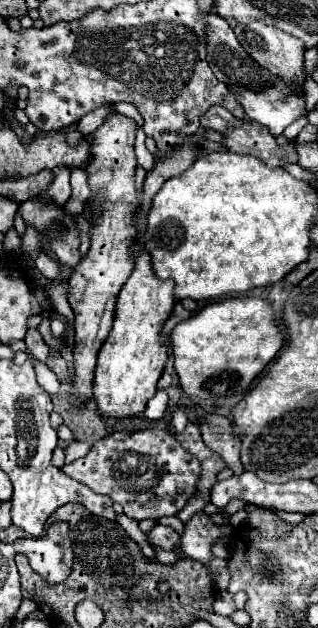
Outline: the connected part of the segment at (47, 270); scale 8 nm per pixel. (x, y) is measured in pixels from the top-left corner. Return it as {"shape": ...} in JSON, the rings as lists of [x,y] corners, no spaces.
{"shape":[[[44,252],[34,260],[35,267],[40,271],[43,277],[46,279],[55,279],[58,275],[62,275],[62,269],[56,261],[48,257]]]}

